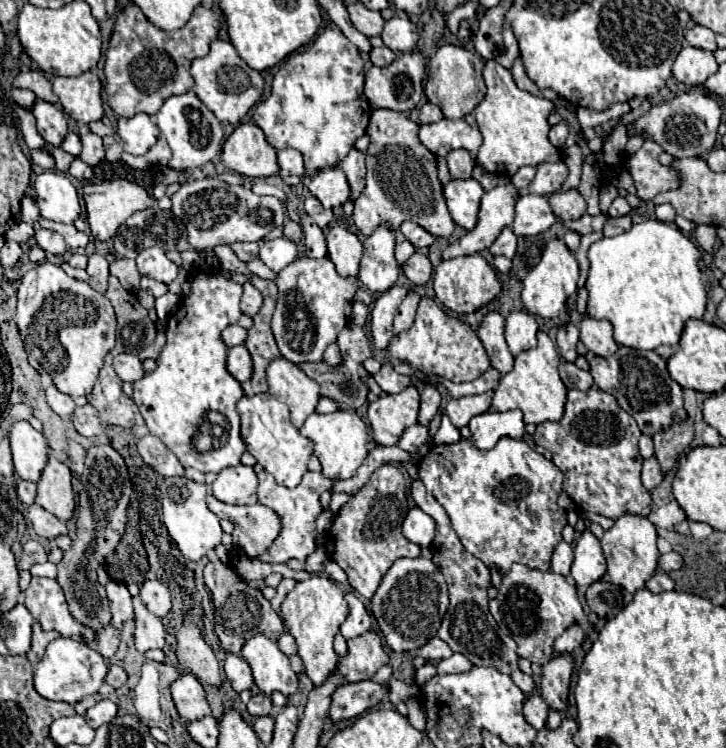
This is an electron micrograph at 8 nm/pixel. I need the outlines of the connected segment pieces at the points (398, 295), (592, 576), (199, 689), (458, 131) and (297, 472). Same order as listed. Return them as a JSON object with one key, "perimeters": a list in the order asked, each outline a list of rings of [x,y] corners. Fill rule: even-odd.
{"perimeters":[[[[391,286],[375,300],[371,310],[371,332],[373,332],[375,348],[383,350],[389,346],[393,338],[393,316],[405,296],[407,296],[407,288]]],[[[585,530],[575,544],[575,560],[571,564],[571,576],[575,578],[577,586],[589,586],[601,580],[605,570],[607,564],[601,544],[589,530]]],[[[183,674],[171,684],[171,696],[179,716],[185,722],[201,720],[211,714],[211,708],[205,700],[205,690],[193,674]]],[[[449,118],[433,124],[421,124],[419,140],[437,156],[447,156],[449,150],[465,148],[475,158],[481,146],[481,134],[475,126],[469,126],[465,120],[455,122]]],[[[271,394],[243,396],[237,402],[237,412],[241,416],[241,438],[247,452],[277,480],[277,484],[295,488],[303,474],[307,472],[307,460],[313,454],[313,442],[299,434],[299,430],[289,422],[289,410],[283,402]]]]}

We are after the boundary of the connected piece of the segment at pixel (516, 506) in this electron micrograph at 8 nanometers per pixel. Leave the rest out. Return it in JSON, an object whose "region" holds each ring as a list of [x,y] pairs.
{"region":[[[501,438],[491,450],[477,450],[471,440],[461,440],[457,444],[431,446],[417,468],[427,492],[447,510],[451,524],[469,554],[479,558],[485,566],[497,568],[501,574],[515,562],[525,564],[527,568],[549,570],[551,554],[561,542],[561,530],[567,526],[567,512],[557,504],[563,472],[551,460],[529,448],[527,442],[515,438]]]}

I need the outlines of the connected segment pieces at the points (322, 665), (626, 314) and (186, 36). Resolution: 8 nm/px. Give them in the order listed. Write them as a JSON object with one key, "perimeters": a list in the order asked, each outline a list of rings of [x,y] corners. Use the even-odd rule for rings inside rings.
{"perimeters":[[[[323,574],[311,576],[295,584],[295,588],[285,596],[281,604],[281,616],[287,632],[297,642],[297,654],[305,664],[305,674],[315,686],[321,686],[327,676],[337,668],[337,654],[333,650],[333,638],[339,632],[339,626],[345,622],[349,606],[341,588]]],[[[645,220],[635,224],[629,232],[623,232],[613,238],[601,238],[591,244],[589,252],[589,276],[585,288],[589,292],[587,314],[597,320],[609,320],[615,330],[615,342],[627,348],[655,350],[659,344],[675,346],[681,338],[683,324],[687,318],[703,318],[707,304],[707,290],[697,266],[699,250],[697,246],[681,234],[675,224],[661,220]]],[[[135,4],[125,6],[117,16],[115,30],[105,54],[105,94],[115,114],[131,118],[139,112],[145,112],[153,116],[169,96],[185,94],[187,90],[191,90],[191,62],[209,52],[209,44],[217,38],[219,26],[219,18],[213,10],[197,6],[193,16],[181,30],[165,32],[153,26]]]]}

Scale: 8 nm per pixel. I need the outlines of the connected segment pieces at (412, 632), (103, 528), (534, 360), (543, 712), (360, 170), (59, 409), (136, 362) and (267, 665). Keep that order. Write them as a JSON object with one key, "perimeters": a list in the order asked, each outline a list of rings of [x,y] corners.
{"perimeters":[[[[401,558],[383,576],[381,586],[371,598],[371,612],[385,636],[385,642],[395,652],[411,652],[425,646],[439,630],[441,618],[449,606],[447,584],[439,568],[427,558]]],[[[93,446],[87,450],[85,470],[81,474],[79,490],[79,512],[75,522],[75,536],[71,548],[65,550],[63,560],[57,564],[57,582],[61,584],[71,614],[85,626],[97,630],[111,622],[109,600],[105,588],[97,582],[97,568],[103,564],[105,554],[113,554],[127,522],[127,504],[131,494],[131,478],[125,460],[113,446]]],[[[545,332],[537,334],[537,346],[531,350],[525,350],[515,358],[515,366],[511,372],[507,372],[499,386],[495,388],[491,410],[493,412],[507,412],[507,410],[521,410],[525,424],[541,424],[547,420],[559,420],[563,416],[567,388],[563,380],[559,378],[559,364],[561,356],[557,352],[557,346],[551,342],[551,338]]],[[[539,694],[529,696],[529,698],[525,700],[525,704],[523,704],[523,716],[525,716],[525,720],[527,720],[535,730],[545,728],[547,712],[549,712],[549,706],[545,704],[545,700],[543,700]]],[[[353,148],[339,164],[351,186],[349,200],[357,200],[365,188],[365,152]]],[[[49,386],[45,392],[47,392],[47,402],[49,402],[49,406],[51,406],[61,418],[69,418],[71,412],[73,412],[73,408],[75,408],[73,398],[67,396],[67,394],[63,394],[63,392],[59,392],[55,386]]],[[[119,354],[113,358],[113,366],[117,376],[123,382],[135,382],[145,376],[145,370],[141,366],[141,360],[135,354]]],[[[255,634],[243,644],[241,658],[251,666],[253,680],[267,696],[281,692],[285,696],[297,692],[299,680],[289,666],[289,658],[277,648],[277,642],[263,634]]]]}

